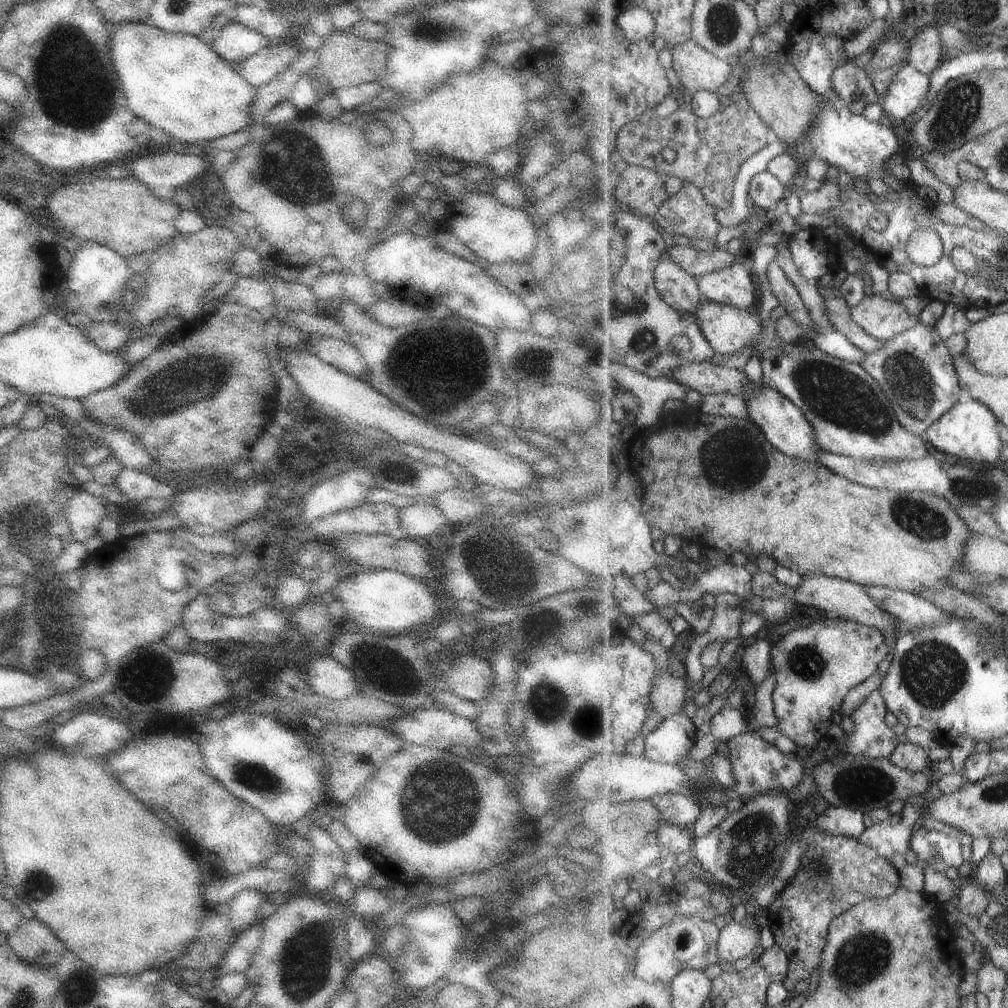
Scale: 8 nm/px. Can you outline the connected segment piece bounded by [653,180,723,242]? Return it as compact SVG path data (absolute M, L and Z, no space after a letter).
M688 180L663 204L653 219L672 236L687 235L713 242L723 226L718 218L719 212L719 208L708 202L704 191Z

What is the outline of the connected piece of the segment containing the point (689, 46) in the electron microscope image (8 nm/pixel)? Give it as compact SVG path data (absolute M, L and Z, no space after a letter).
M694 39L675 46L672 53L673 68L686 92L716 92L734 76L734 64L731 61L718 58Z

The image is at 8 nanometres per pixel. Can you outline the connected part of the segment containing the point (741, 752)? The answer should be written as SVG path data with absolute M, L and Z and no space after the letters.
M746 731L728 742L731 749L731 761L736 774L736 788L733 794L745 799L766 794L766 792L782 792L796 788L804 780L806 763L799 753L796 756L786 756L776 744L768 742L758 731Z

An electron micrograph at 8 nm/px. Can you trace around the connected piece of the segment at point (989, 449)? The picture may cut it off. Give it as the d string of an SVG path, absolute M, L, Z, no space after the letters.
M964 393L960 402L928 429L926 439L938 450L944 450L945 453L952 452L954 457L994 464L1000 460L1004 450L1000 421L990 406Z

